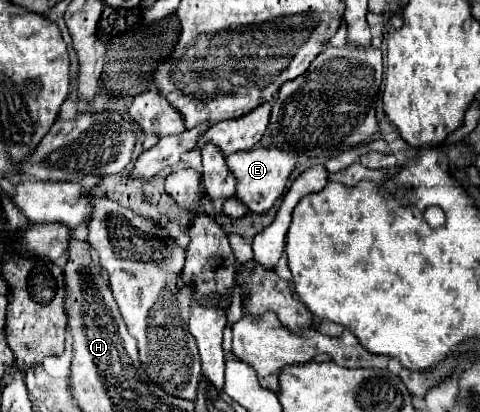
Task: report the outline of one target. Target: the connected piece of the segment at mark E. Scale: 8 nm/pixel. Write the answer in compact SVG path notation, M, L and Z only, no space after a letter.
M254 148L244 152L234 152L226 158L228 168L236 176L236 198L242 200L252 212L266 212L272 208L272 204L284 194L286 182L296 166L298 154L278 150L278 148Z

